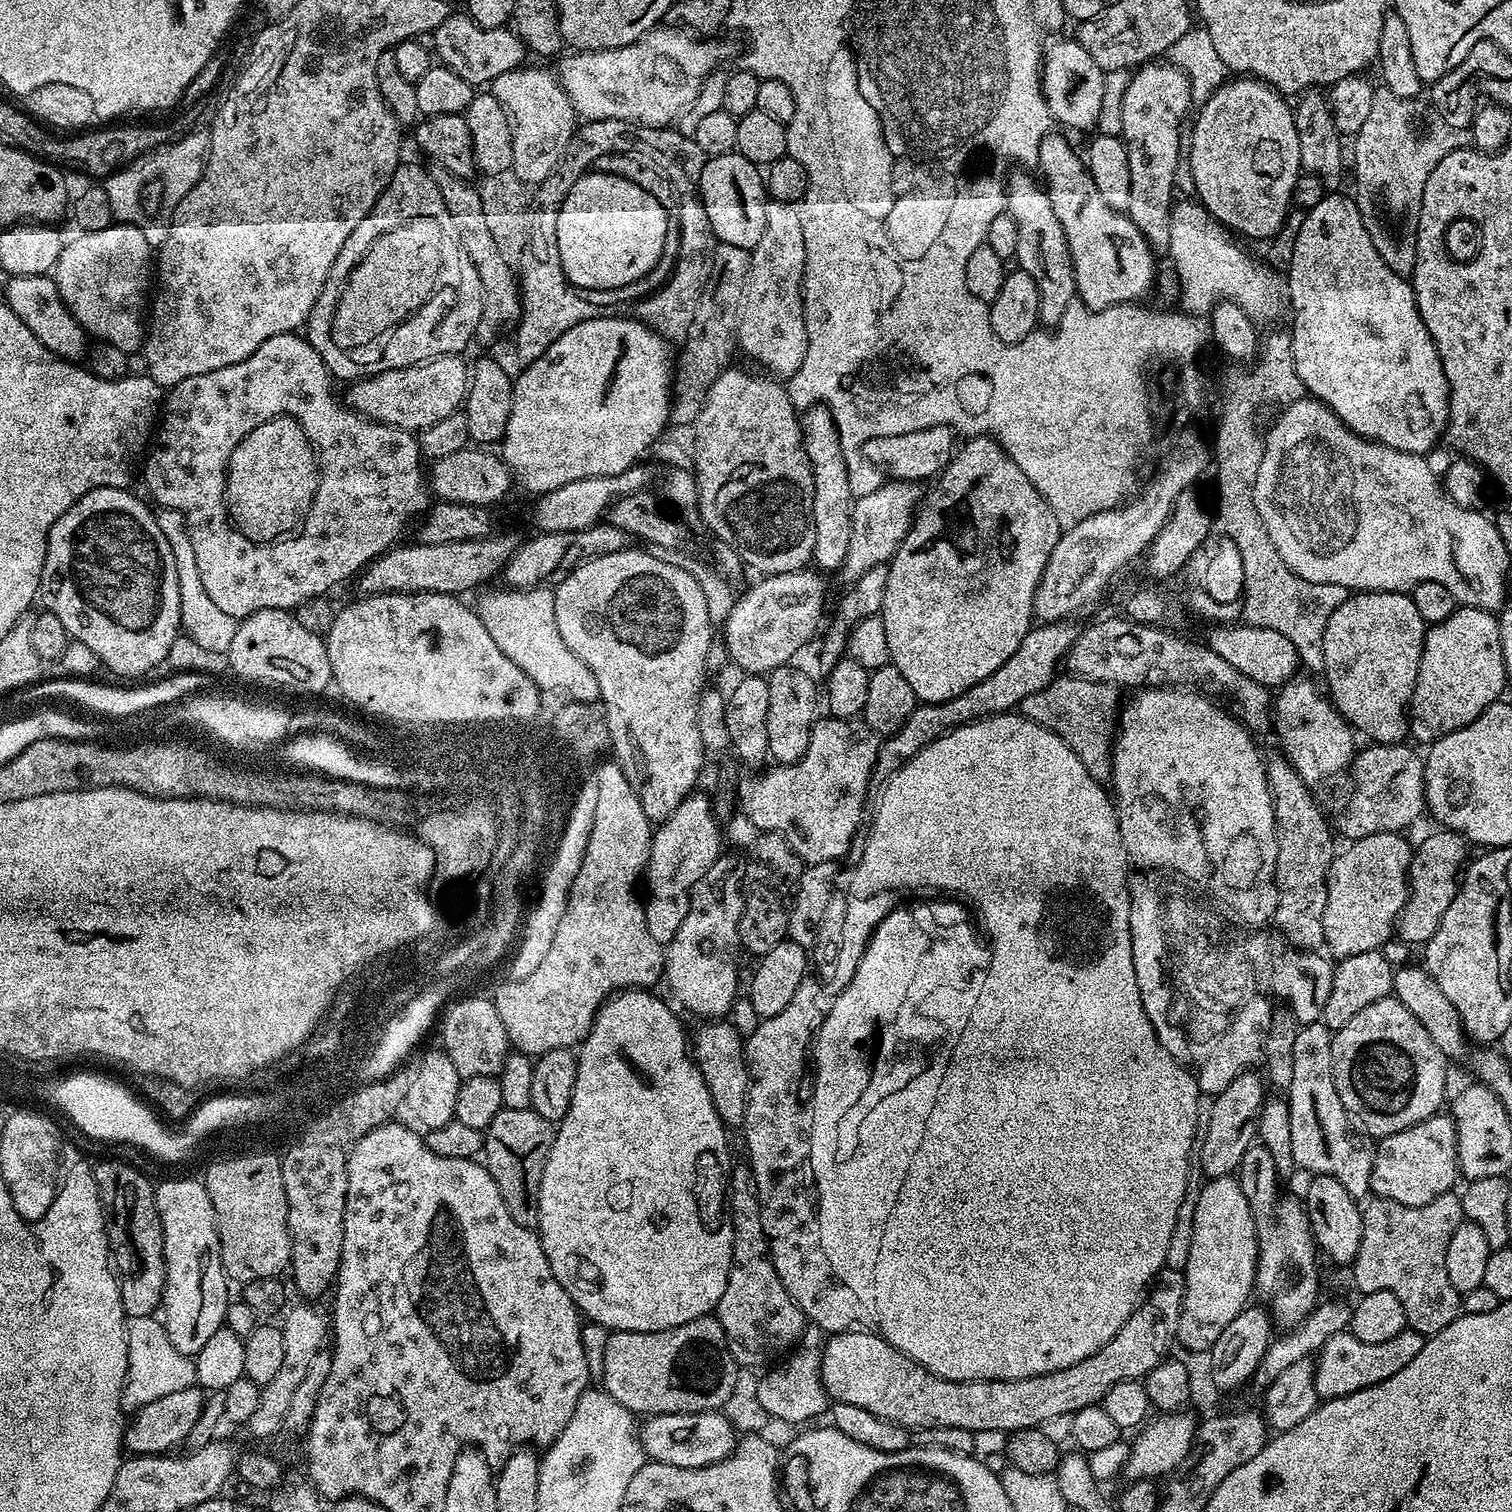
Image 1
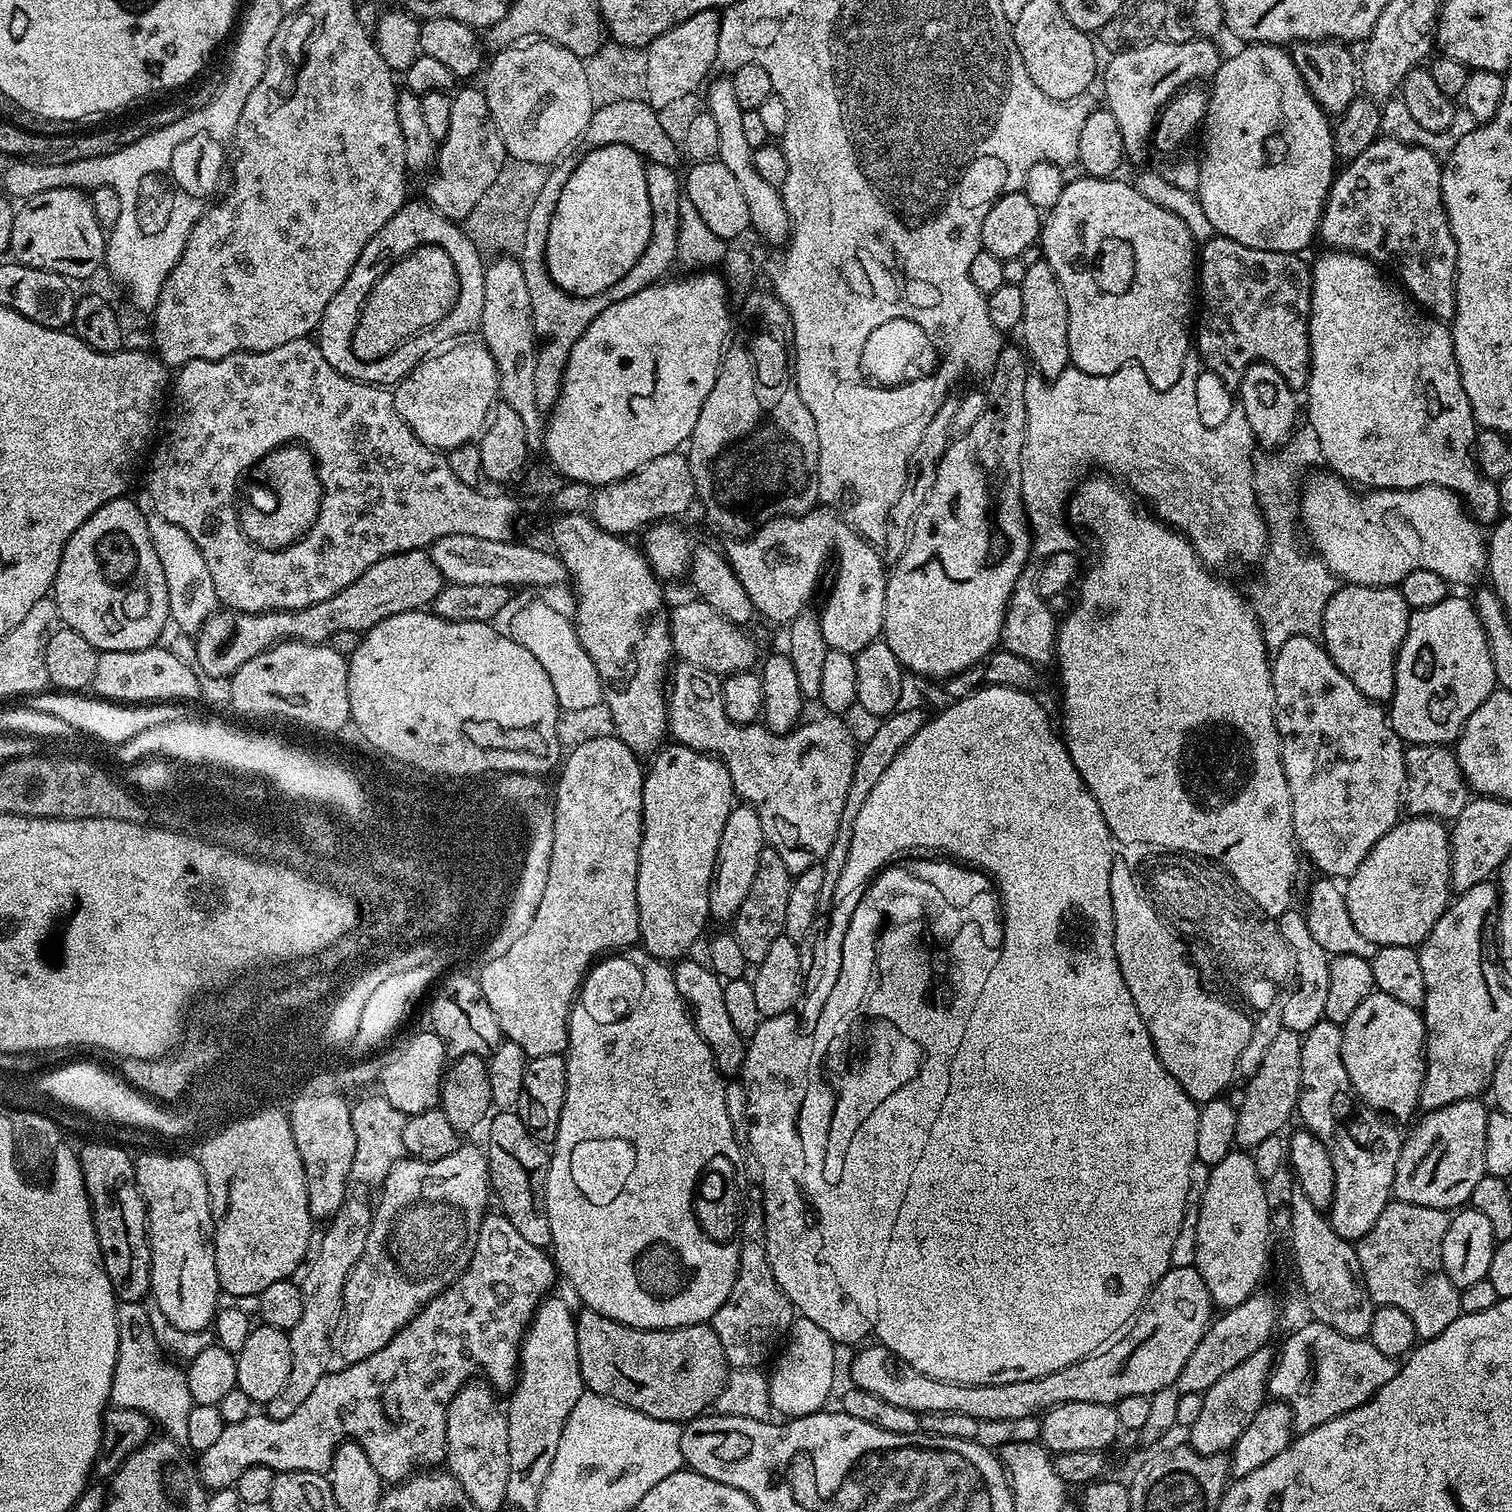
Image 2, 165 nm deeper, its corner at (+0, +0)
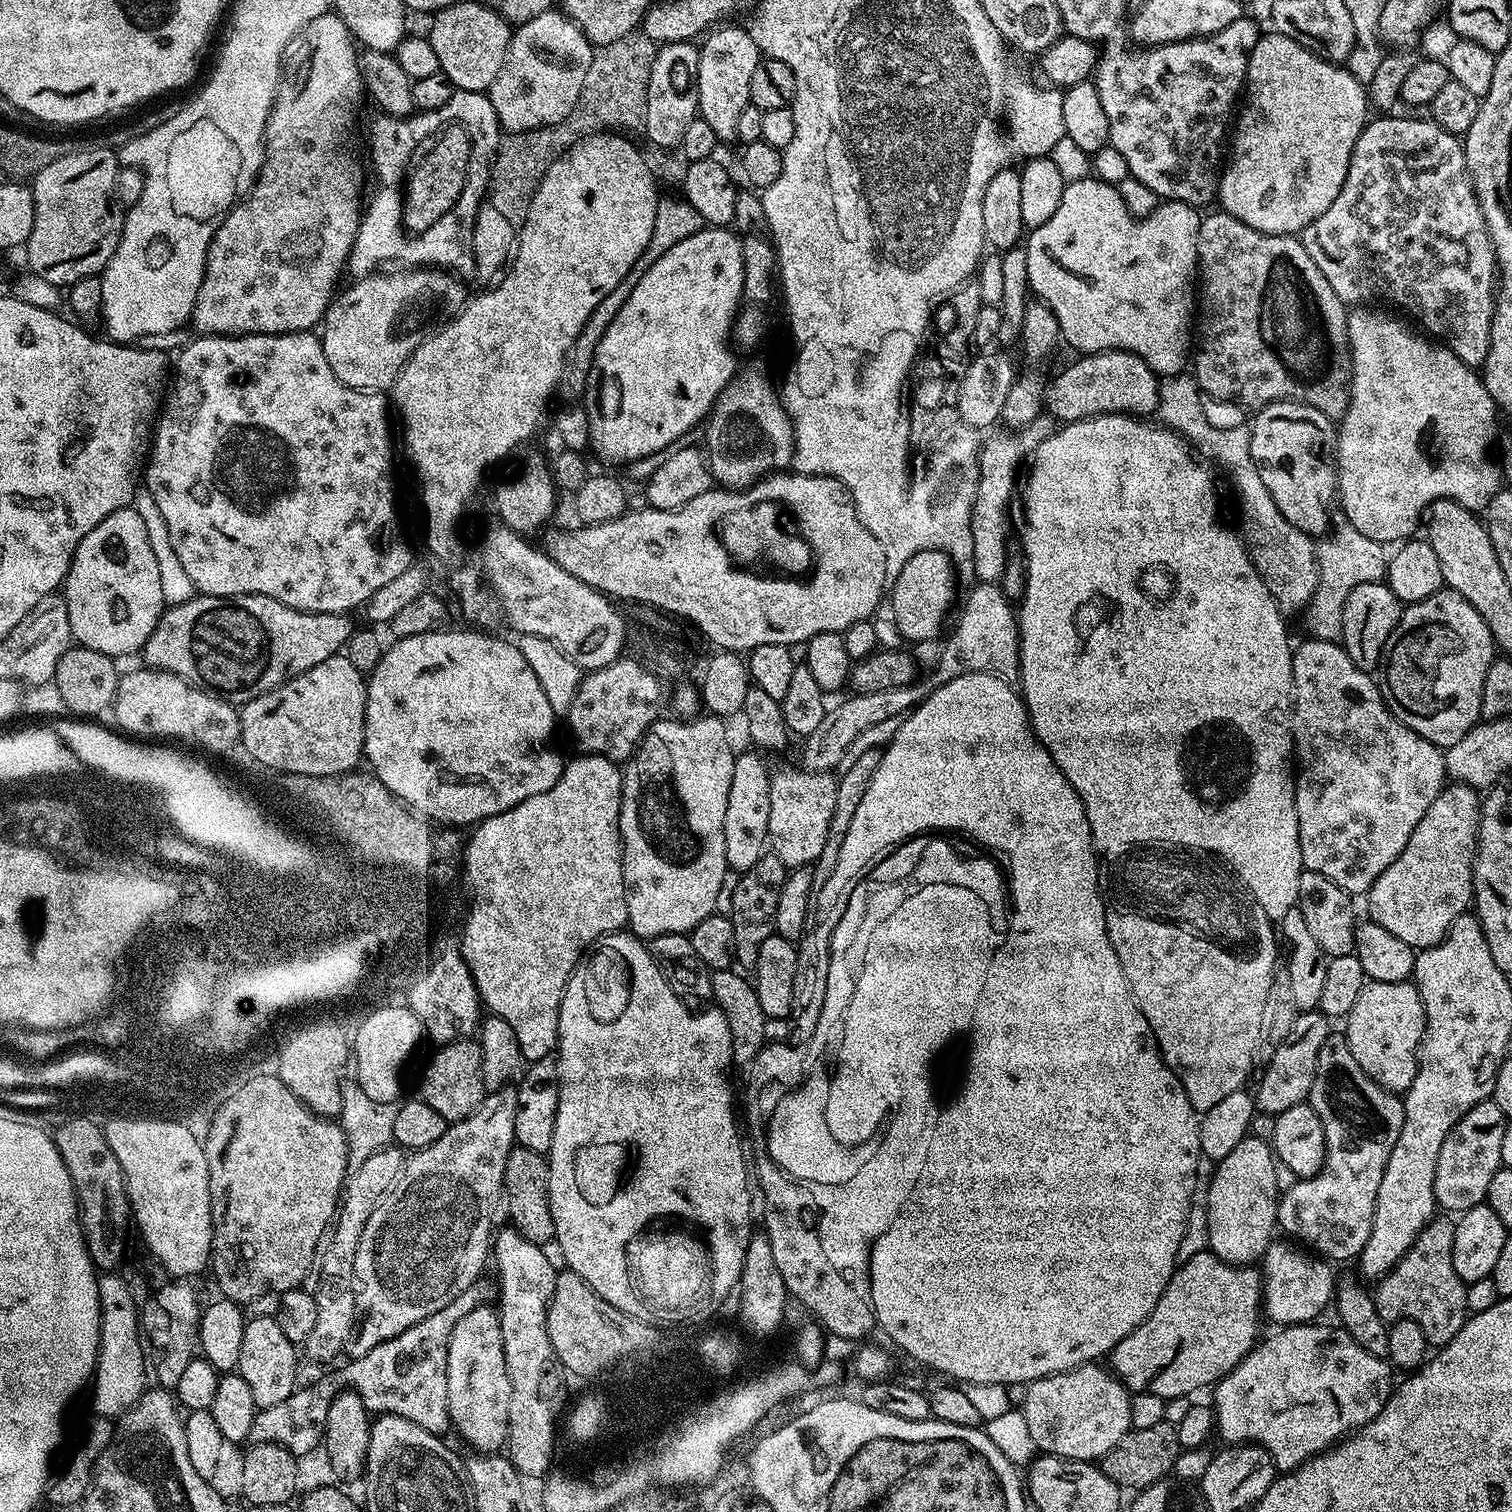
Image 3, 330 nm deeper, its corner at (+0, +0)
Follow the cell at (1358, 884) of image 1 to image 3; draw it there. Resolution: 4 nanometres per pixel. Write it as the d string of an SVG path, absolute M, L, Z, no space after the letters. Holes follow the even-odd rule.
M1452 782L1441 790L1430 802L1430 810L1422 814L1422 822L1414 826L1406 850L1378 874L1366 893L1367 915L1375 924L1414 950L1426 950L1443 941L1453 922L1469 911L1474 900L1472 861L1476 858L1481 811L1481 797L1469 784Z

